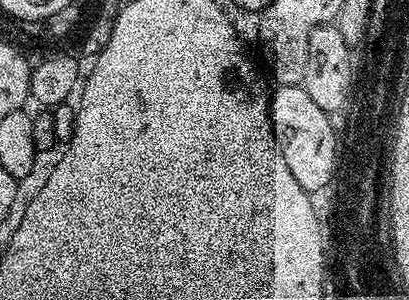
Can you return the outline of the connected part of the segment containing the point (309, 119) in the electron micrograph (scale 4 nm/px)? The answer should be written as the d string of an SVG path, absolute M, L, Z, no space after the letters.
M301 85L273 88L270 95L270 124L274 140L284 157L284 165L292 177L300 181L302 188L322 187L326 175L330 175L330 163L334 163L334 152L340 148L339 132L334 132L331 112L320 109Z

